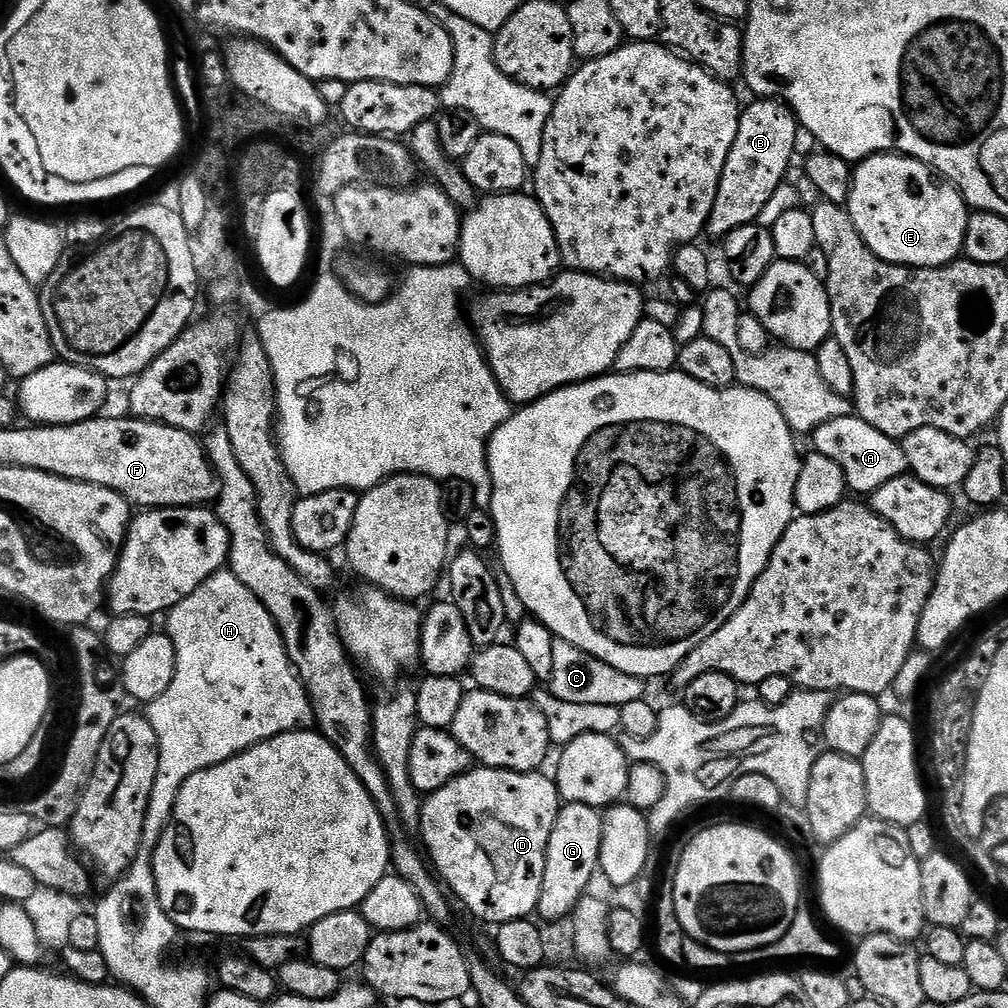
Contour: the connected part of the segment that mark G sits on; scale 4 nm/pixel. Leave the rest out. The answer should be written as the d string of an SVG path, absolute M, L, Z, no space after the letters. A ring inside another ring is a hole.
M565 803L561 807L546 846L546 870L542 874L542 890L538 894L535 910L535 915L541 916L541 921L571 917L591 889L588 887L592 879L597 879L600 866L603 821L599 807L575 803Z

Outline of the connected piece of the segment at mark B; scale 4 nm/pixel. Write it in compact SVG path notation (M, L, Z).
M756 98L751 102L749 108L747 105L741 111L738 138L734 138L734 146L730 146L722 182L718 182L718 198L714 198L714 210L710 210L706 229L709 237L723 238L738 230L738 226L757 223L762 210L766 210L766 202L774 198L774 190L785 183L794 164L796 116L780 100Z

